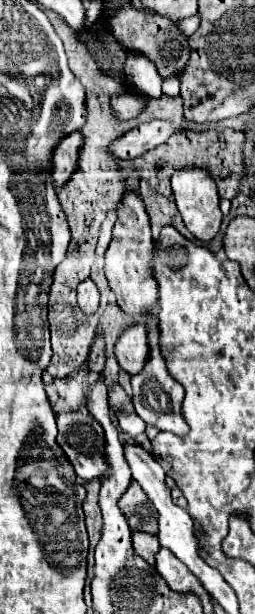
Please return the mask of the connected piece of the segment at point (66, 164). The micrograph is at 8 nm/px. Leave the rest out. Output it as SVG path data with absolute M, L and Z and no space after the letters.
M80 132L66 136L54 152L54 182L56 186L64 186L70 176L78 170L78 154L82 150L84 138Z

